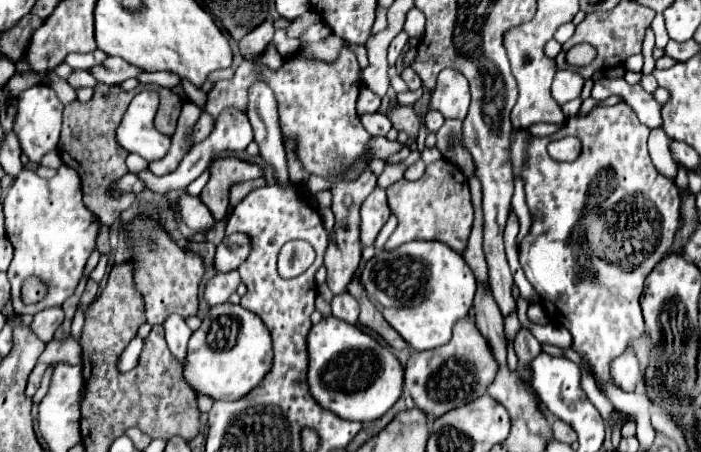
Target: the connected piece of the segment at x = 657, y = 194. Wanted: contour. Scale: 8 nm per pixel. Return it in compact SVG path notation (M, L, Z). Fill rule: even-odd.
M617 103L613 107L593 107L587 115L575 115L575 117L569 117L565 127L557 131L555 137L577 137L583 145L579 157L575 161L569 161L569 163L563 163L563 161L555 161L549 157L547 153L547 143L553 139L553 137L543 137L543 139L535 139L535 137L529 137L527 131L523 129L513 129L511 131L511 169L513 169L513 177L521 177L523 183L525 183L525 195L527 195L527 207L531 211L531 229L529 233L525 235L525 239L521 241L519 245L519 263L529 279L529 283L537 289L539 297L541 297L541 305L549 317L549 321L557 323L557 325L563 325L565 329L569 329L569 333L573 335L573 345L571 349L581 355L589 367L593 369L595 377L597 377L597 389L601 391L601 385L607 385L607 383L613 383L611 379L611 361L615 357L619 357L625 347L629 345L631 339L639 337L639 333L645 331L643 327L643 315L641 315L641 307L639 307L639 297L643 293L643 283L645 283L645 277L653 271L653 267L671 253L671 245L673 245L673 237L675 237L675 231L679 227L679 193L677 193L677 187L671 179L667 179L665 175L661 175L655 165L651 163L649 159L649 153L647 153L647 137L649 137L649 127L641 125L637 115L633 113L633 109L627 105L627 103Z

